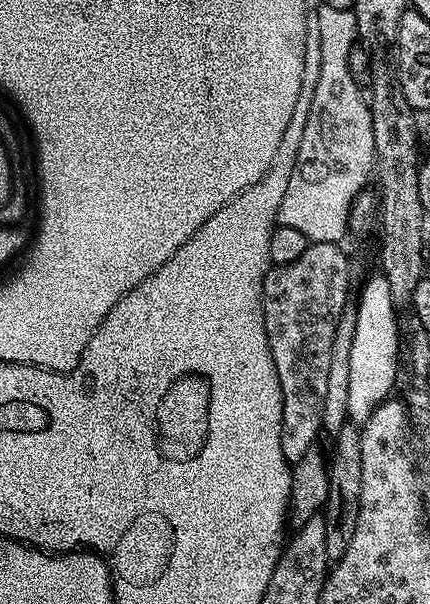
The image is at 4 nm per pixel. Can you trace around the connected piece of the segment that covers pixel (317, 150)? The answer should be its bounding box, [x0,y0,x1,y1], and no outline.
[278,57,377,243]

